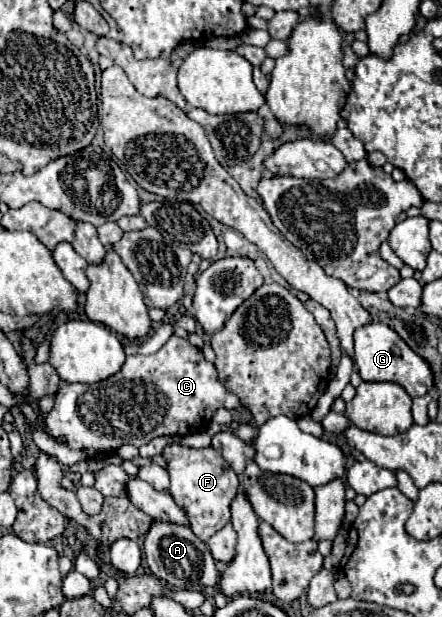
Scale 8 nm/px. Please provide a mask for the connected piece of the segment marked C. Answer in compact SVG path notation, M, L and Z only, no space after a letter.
M171 336L155 354L127 356L121 372L113 374L107 380L95 384L63 384L57 390L53 410L45 416L45 432L53 440L61 440L71 450L85 450L87 458L97 460L115 454L115 450L121 448L123 444L143 446L151 442L155 436L167 434L185 436L191 434L193 430L207 428L213 412L219 406L235 410L241 406L241 402L233 394L225 392L225 388L221 388L215 366L203 358L203 352L197 346L189 344L185 338Z

